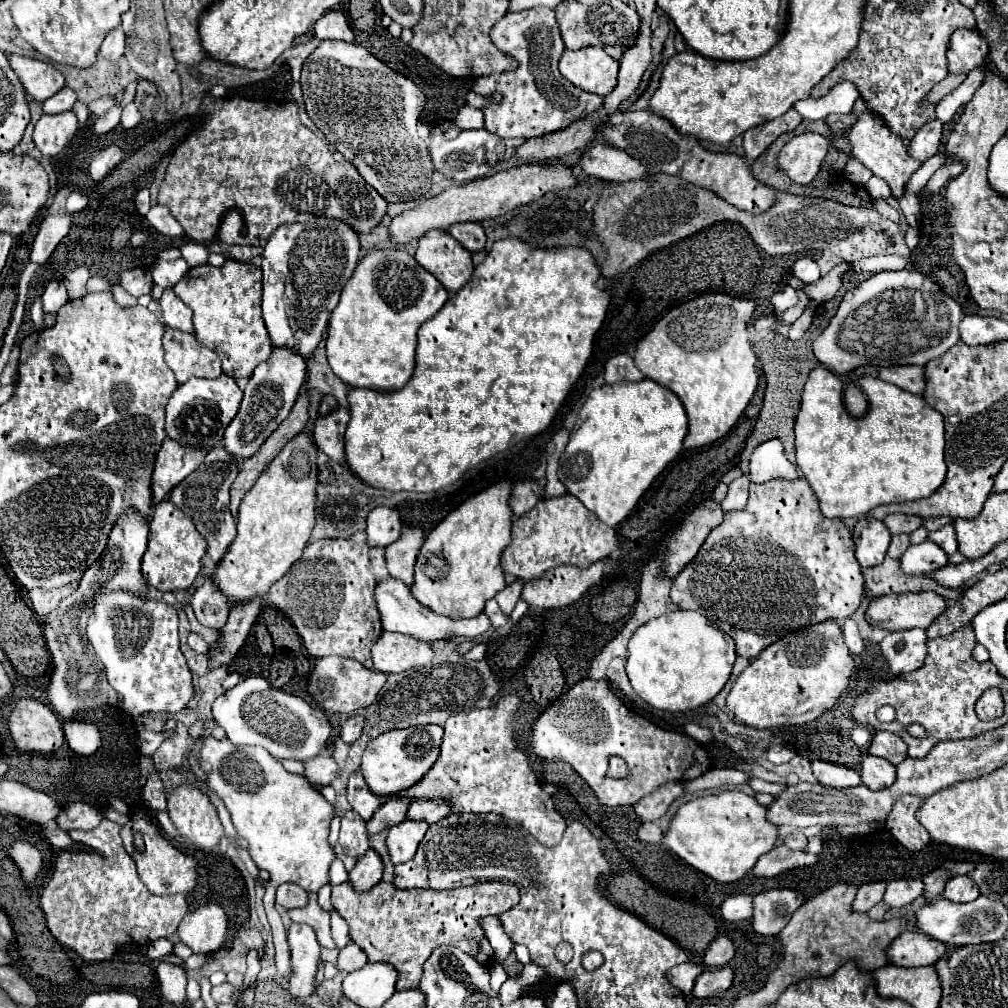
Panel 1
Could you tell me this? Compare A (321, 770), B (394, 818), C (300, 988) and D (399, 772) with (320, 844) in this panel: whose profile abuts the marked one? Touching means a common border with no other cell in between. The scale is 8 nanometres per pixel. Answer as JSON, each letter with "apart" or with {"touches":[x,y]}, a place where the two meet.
{"A":{"touches":[309,781]},"B":"apart","C":{"touches":[289,950]},"D":"apart"}

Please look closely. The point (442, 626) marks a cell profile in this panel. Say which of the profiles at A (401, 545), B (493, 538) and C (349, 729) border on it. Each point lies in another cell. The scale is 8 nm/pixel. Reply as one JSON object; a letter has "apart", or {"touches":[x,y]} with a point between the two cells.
{"A":{"touches":[401,580]},"B":{"touches":[439,613]},"C":"apart"}

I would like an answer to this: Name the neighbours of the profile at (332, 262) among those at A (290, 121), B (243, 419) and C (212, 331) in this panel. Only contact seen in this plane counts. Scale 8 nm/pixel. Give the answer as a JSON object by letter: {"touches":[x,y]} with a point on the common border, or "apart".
{"A":{"touches":[310,221]},"B":{"touches":[292,349]},"C":{"touches":[261,309]}}

